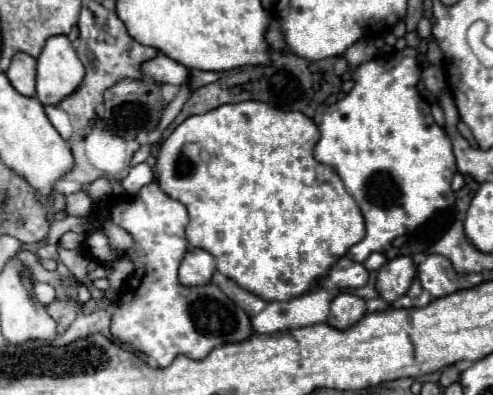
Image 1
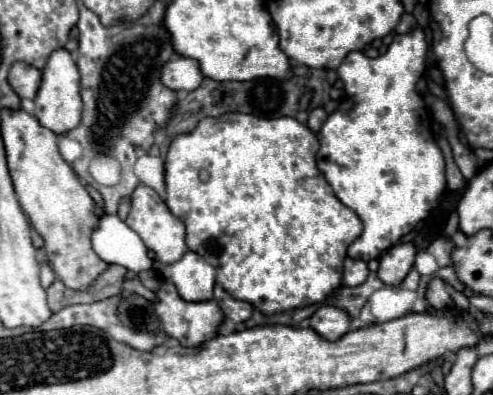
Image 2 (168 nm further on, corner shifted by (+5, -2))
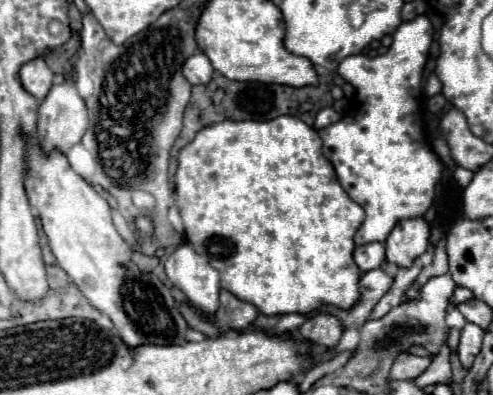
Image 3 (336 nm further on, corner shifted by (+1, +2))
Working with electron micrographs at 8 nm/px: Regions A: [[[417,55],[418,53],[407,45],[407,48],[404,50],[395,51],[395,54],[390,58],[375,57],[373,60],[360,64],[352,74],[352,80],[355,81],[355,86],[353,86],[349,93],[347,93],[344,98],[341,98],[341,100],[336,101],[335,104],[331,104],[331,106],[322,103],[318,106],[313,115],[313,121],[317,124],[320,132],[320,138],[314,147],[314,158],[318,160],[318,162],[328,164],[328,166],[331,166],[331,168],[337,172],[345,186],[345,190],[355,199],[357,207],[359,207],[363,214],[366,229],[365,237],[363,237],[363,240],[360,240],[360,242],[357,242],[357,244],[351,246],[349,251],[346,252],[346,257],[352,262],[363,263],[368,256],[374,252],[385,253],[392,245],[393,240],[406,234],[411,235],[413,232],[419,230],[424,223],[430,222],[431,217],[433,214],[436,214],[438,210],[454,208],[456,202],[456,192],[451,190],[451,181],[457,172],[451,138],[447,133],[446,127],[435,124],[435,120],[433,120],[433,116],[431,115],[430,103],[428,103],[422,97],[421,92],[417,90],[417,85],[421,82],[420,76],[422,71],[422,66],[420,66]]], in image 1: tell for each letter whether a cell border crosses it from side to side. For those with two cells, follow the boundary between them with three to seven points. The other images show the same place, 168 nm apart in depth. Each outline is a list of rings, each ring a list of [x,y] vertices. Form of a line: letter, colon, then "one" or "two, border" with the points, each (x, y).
A: one

